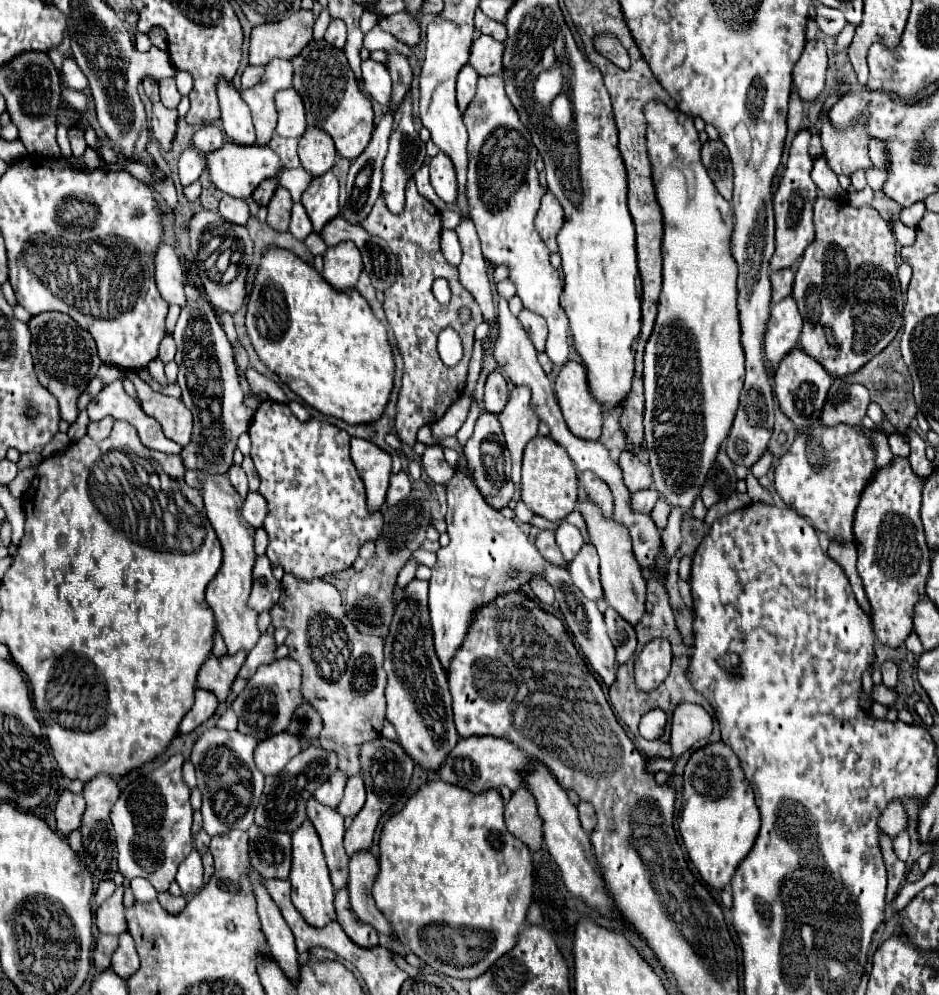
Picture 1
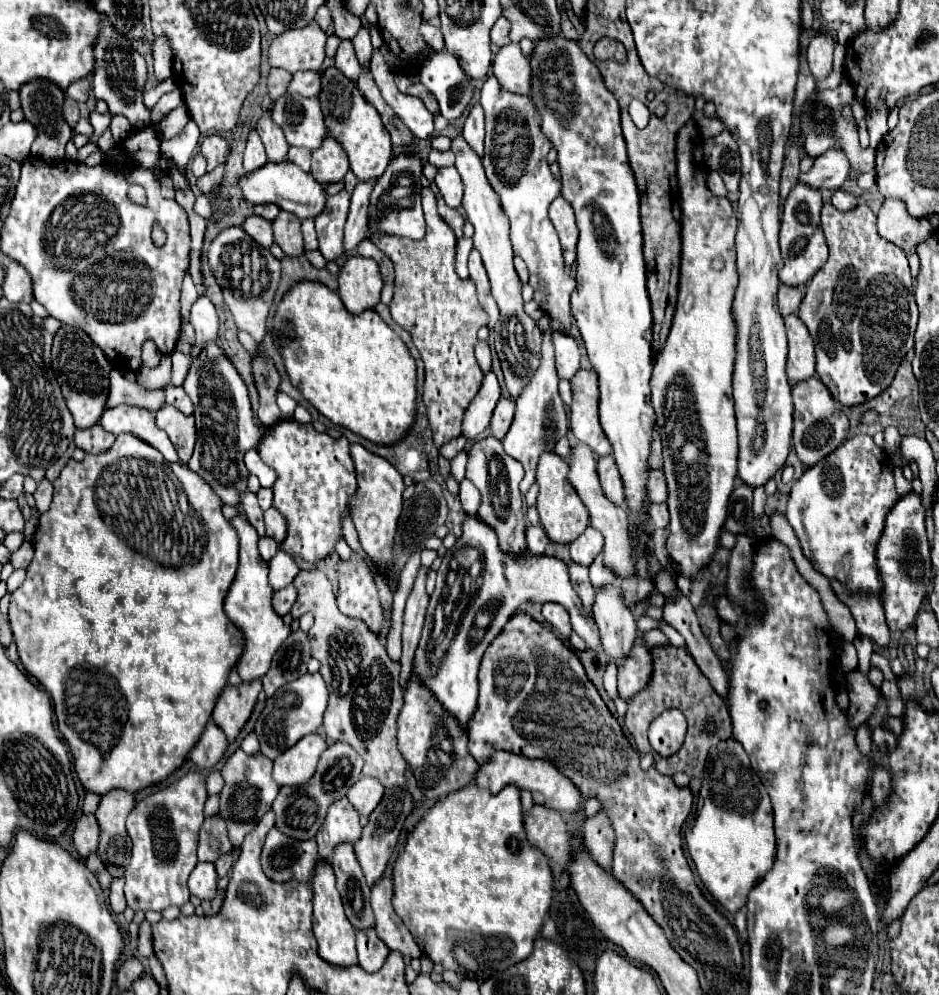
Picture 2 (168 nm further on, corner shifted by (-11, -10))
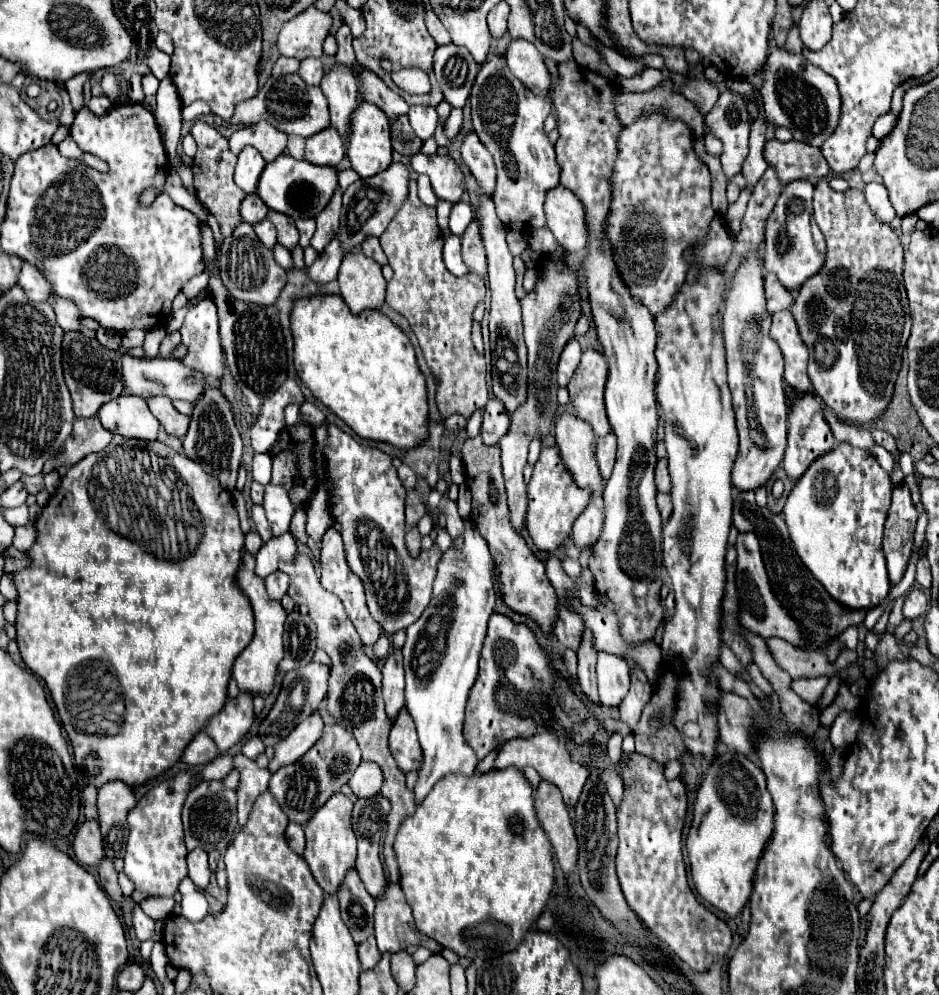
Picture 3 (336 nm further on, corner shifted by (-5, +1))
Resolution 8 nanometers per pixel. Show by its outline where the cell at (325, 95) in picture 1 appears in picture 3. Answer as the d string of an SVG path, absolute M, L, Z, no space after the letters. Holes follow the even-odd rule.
M362 102L352 116L348 158L362 178L370 178L392 164L390 122L374 104Z

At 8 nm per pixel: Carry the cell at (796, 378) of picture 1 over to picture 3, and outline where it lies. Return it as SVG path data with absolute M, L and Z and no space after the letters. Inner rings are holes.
M800 394L794 400L792 410L790 410L788 448L786 448L786 454L784 454L784 460L782 460L782 468L786 470L788 478L792 482L796 482L804 474L804 468L808 468L808 464L812 464L812 460L816 460L816 456L822 456L824 452L830 452L834 446L836 446L836 440L830 432L830 426L822 418L820 402L812 394Z

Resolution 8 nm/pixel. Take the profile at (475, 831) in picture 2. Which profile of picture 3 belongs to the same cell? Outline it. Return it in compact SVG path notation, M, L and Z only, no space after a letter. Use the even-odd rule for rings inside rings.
M504 768L504 770L492 770L488 774L472 774L472 776L464 776L464 774L448 774L444 776L440 782L434 784L434 788L430 790L430 794L424 798L424 802L416 808L414 816L410 816L408 820L402 822L396 842L394 842L394 850L396 850L396 858L398 858L398 866L400 866L400 886L404 890L406 902L412 908L414 914L414 922L416 928L426 934L428 938L438 940L444 948L452 948L454 952L458 952L460 956L470 956L470 958L494 958L500 956L504 952L514 950L524 934L532 928L534 920L542 914L542 908L546 906L546 900L550 896L550 890L554 886L554 862L552 862L552 846L550 840L546 836L546 832L542 830L536 812L534 812L534 798L532 798L532 786L526 780L524 772L516 770L516 768Z

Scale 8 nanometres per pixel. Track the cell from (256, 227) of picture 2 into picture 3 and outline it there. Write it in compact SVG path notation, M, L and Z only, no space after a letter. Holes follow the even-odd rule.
M262 220L262 222L258 222L258 224L254 226L254 230L256 230L260 242L262 242L266 248L274 248L274 244L276 244L276 228L272 226L272 222Z

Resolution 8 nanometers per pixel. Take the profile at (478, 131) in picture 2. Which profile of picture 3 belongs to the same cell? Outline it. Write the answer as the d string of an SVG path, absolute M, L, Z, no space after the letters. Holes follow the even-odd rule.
M476 132L466 134L466 138L462 142L462 158L468 164L468 168L472 170L480 190L492 198L494 188L496 188L496 166L494 166L492 154L478 140Z

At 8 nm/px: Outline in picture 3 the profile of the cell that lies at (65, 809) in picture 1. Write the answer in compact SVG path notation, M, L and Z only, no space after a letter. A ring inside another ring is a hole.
M86 820L74 838L74 854L80 864L84 866L98 866L100 860L104 860L104 848L102 848L102 836L100 826L94 820Z

